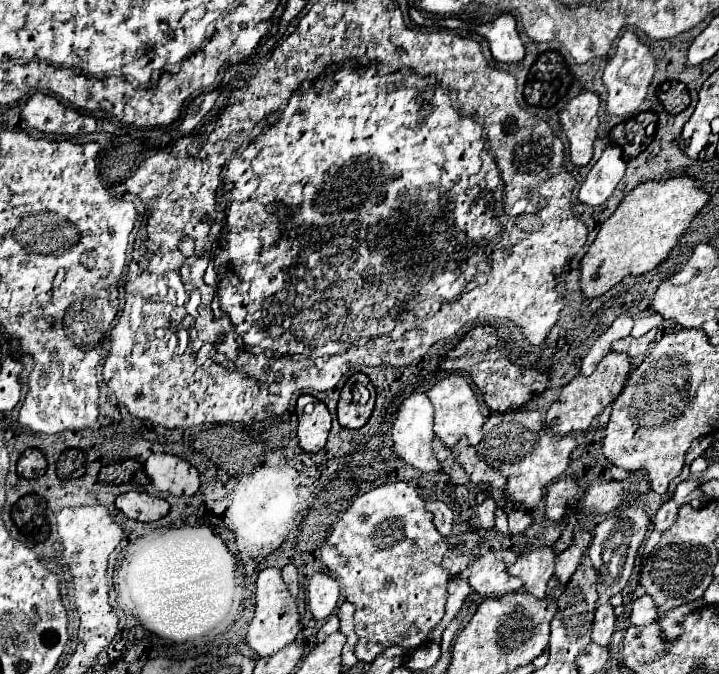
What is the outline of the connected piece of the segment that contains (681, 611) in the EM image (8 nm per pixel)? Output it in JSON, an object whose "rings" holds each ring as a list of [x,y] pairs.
{"rings":[[[686,604],[686,606],[682,606],[682,608],[672,608],[672,610],[668,610],[666,616],[660,620],[662,632],[664,632],[666,638],[670,638],[670,642],[672,642],[674,638],[678,638],[678,634],[682,634],[682,626],[680,626],[680,624],[682,624],[686,612],[692,612],[692,606],[688,608],[688,604]]]}

